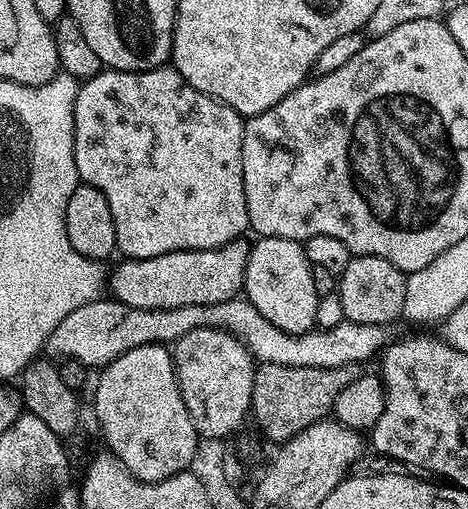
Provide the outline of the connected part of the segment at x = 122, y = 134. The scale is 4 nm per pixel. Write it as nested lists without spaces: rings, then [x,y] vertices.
[[[164,65],[148,71],[112,71],[102,69],[91,79],[82,80],[75,98],[73,109],[73,129],[75,148],[73,157],[77,161],[77,173],[88,187],[96,187],[105,193],[109,201],[109,213],[113,213],[115,226],[115,245],[120,256],[129,259],[148,259],[161,257],[170,251],[204,251],[217,249],[232,243],[234,239],[248,234],[251,222],[249,209],[245,205],[245,177],[243,176],[243,124],[244,116],[238,115],[229,105],[201,93],[184,83],[174,66]]]

